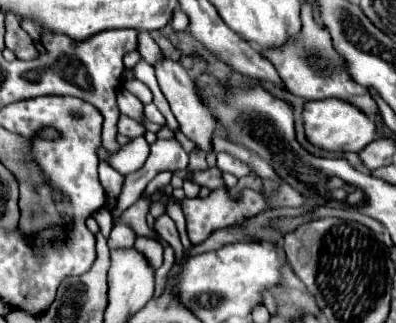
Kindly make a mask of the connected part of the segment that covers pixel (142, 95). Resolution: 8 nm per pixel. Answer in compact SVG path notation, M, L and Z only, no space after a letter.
M127 80L127 82L125 82L125 88L127 88L129 92L133 92L143 104L149 104L149 102L153 100L153 94L151 94L151 90L147 88L147 84L143 84L143 82L139 82L139 80Z

